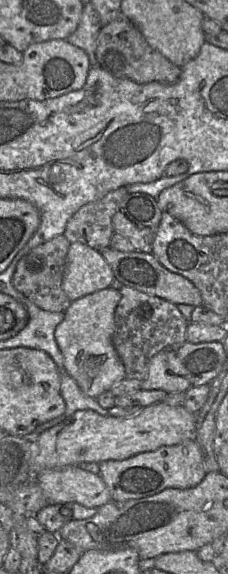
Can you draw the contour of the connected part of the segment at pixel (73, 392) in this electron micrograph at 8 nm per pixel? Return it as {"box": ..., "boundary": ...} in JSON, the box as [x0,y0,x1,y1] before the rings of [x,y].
{"box":[54,371,109,423],"boundary":[[[67,371],[62,373],[60,391],[66,403],[65,412],[54,418],[60,418],[60,423],[74,412],[80,410],[93,410],[103,416],[109,415],[108,411],[99,405],[97,399],[86,395],[80,389],[77,382],[67,373]]]}

